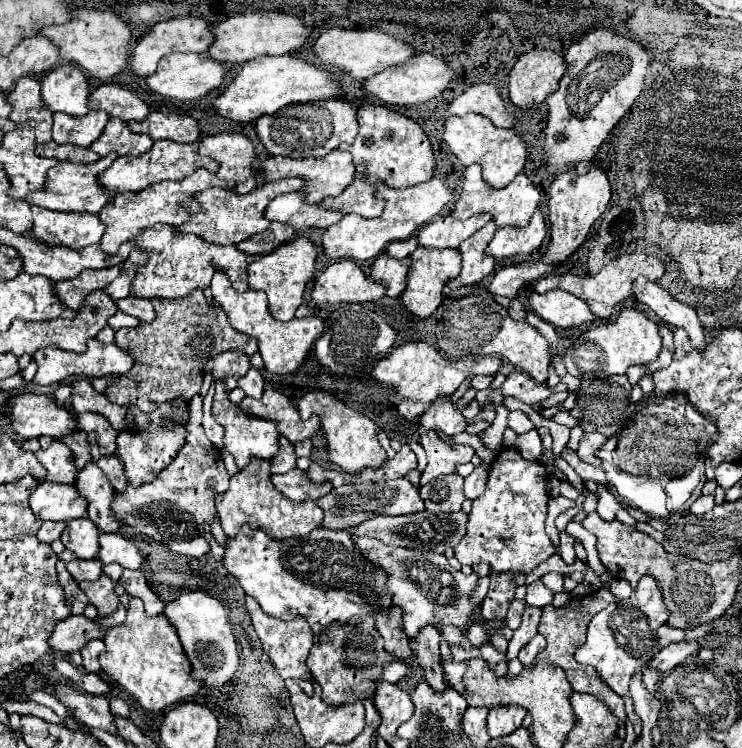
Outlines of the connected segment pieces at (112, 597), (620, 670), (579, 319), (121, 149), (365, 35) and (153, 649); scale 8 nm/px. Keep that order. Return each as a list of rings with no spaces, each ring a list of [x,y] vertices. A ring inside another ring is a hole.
[[[103,574],[95,582],[81,582],[81,590],[87,594],[89,602],[97,608],[99,616],[113,614],[119,606],[119,596],[115,594],[115,580],[111,580],[107,574]]]
[[[643,576],[629,598],[619,600],[617,604],[609,604],[603,612],[599,612],[591,620],[587,628],[587,640],[575,652],[577,662],[595,666],[601,678],[623,698],[625,712],[631,718],[635,732],[641,732],[641,718],[635,714],[633,700],[629,694],[631,676],[635,672],[643,672],[647,668],[647,660],[651,660],[651,656],[655,656],[655,652],[661,650],[657,628],[663,622],[667,622],[667,616],[669,612],[667,606],[663,604],[659,582],[653,576]]]
[[[551,290],[547,294],[529,294],[529,306],[547,322],[557,328],[575,328],[595,320],[589,306],[563,290]]]
[[[109,118],[103,134],[91,144],[91,150],[95,150],[101,156],[107,156],[109,152],[117,152],[119,156],[123,154],[143,154],[153,146],[153,140],[143,134],[133,134],[127,124],[119,118]]]
[[[331,28],[319,36],[315,42],[315,54],[321,58],[323,66],[335,66],[351,74],[355,80],[367,80],[373,74],[397,68],[399,64],[405,64],[415,56],[415,48],[411,44],[405,44],[403,40],[397,40],[389,34],[377,32],[377,30],[347,30],[347,28]]]
[[[139,598],[129,602],[125,622],[109,628],[103,642],[107,652],[99,656],[101,670],[113,682],[121,684],[131,696],[135,696],[145,710],[161,712],[181,700],[195,696],[201,690],[201,680],[191,676],[191,664],[183,652],[179,636],[173,630],[173,624],[169,624],[165,614],[153,618],[147,616]]]

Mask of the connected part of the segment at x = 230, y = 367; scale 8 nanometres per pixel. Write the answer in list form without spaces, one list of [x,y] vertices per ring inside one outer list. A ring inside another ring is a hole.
[[[221,352],[205,364],[205,372],[213,372],[213,376],[223,378],[225,384],[235,384],[249,368],[249,356],[243,356],[241,352]]]

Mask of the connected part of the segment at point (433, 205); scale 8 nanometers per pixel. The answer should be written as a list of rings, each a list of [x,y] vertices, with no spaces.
[[[433,176],[429,182],[411,186],[407,190],[387,188],[387,184],[383,184],[383,186],[379,186],[377,196],[385,198],[385,210],[379,218],[355,220],[355,214],[347,214],[339,224],[333,224],[325,230],[325,234],[321,238],[321,246],[325,248],[325,254],[329,258],[333,258],[333,260],[339,260],[339,258],[369,260],[369,258],[381,254],[387,248],[387,244],[391,244],[395,240],[411,238],[423,224],[429,224],[435,216],[439,216],[455,200],[455,190],[447,186],[445,178]]]

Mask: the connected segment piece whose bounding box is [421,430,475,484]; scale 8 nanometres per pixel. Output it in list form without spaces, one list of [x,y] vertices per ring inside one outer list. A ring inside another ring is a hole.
[[[429,430],[423,438],[421,438],[421,446],[427,452],[427,470],[423,472],[421,484],[431,482],[433,478],[437,478],[439,474],[453,474],[457,464],[465,464],[471,462],[471,458],[475,456],[475,450],[469,446],[449,446],[443,440],[439,440],[439,436],[435,434],[435,430]]]

